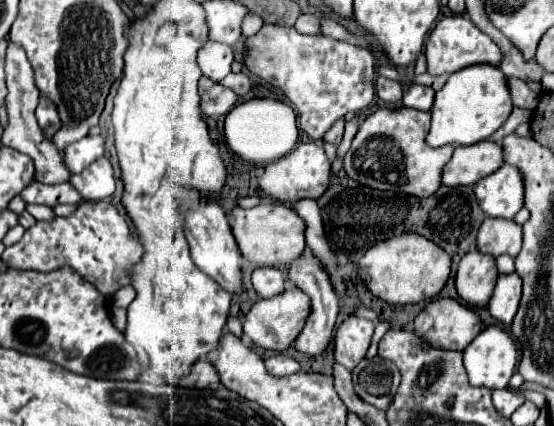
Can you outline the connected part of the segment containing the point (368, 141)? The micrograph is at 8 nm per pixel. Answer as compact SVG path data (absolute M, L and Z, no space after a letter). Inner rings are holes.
M381 108L359 126L349 152L345 154L345 172L361 186L375 190L397 190L409 196L427 198L441 186L443 166L453 154L453 146L431 148L425 144L431 114L409 108Z

